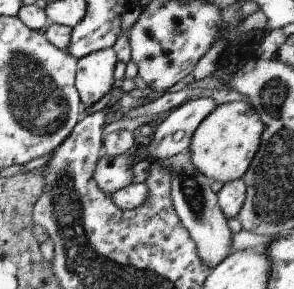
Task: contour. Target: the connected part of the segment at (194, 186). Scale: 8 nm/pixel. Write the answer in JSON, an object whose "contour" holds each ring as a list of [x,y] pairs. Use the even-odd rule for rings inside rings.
{"contour":[[[189,146],[169,159],[162,159],[161,165],[169,171],[171,183],[168,185],[167,193],[171,197],[171,205],[181,225],[187,229],[189,239],[195,243],[197,257],[203,261],[203,265],[207,265],[209,269],[215,269],[217,264],[231,253],[232,233],[227,227],[221,210],[217,207],[216,193],[211,191],[213,180],[199,173],[191,165]]]}

